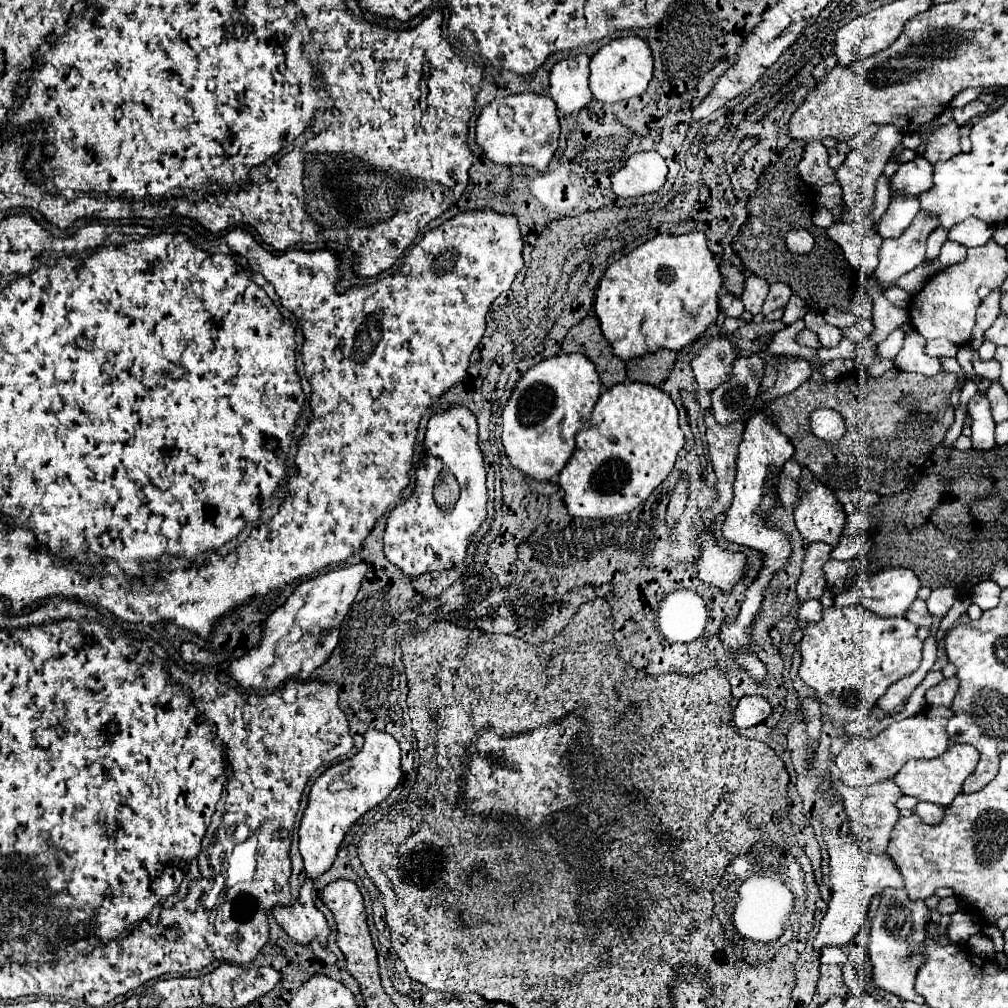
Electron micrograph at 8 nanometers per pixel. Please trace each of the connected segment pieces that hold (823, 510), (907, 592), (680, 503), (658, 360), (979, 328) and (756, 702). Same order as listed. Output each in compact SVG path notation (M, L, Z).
M816 486L812 492L802 494L800 504L794 508L794 520L798 532L808 542L826 542L836 546L846 514L830 488Z
M888 568L888 570L876 572L876 574L868 574L864 578L860 576L848 592L836 596L834 604L836 606L862 604L864 608L868 608L876 616L882 616L882 618L900 616L900 618L904 618L908 614L908 608L916 600L918 588L920 588L920 580L918 580L918 576L912 570L906 570L906 568Z
M680 478L676 488L674 488L674 492L672 492L672 498L670 498L670 504L668 504L668 516L666 516L670 528L680 520L680 514L686 508L686 502L688 502L688 484L690 482L686 482L686 478Z
M656 350L652 354L628 360L628 380L646 382L652 386L660 386L676 364L676 352L672 350Z
M1000 288L992 290L991 294L982 300L976 314L976 324L972 331L970 346L974 350L982 345L984 332L990 328L1000 313Z
M744 696L734 708L734 724L738 728L750 728L762 724L770 716L772 708L762 696Z

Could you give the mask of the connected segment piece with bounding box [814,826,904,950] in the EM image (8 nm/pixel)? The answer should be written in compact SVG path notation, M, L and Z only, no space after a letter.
M822 826L822 836L828 844L830 854L830 882L832 882L832 896L828 900L828 912L820 924L816 946L822 950L824 946L842 946L848 944L862 922L866 920L868 906L874 894L880 894L888 886L902 888L902 874L898 874L898 866L894 866L894 860L888 854L868 854L860 850L858 842L854 842L854 834L832 830L828 826Z

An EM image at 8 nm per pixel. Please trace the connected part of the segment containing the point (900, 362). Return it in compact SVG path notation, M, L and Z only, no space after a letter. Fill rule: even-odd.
M916 330L908 332L904 338L904 346L898 352L898 356L894 358L896 366L900 370L908 370L908 372L920 372L924 376L934 376L938 372L942 372L942 366L938 362L938 358L932 358L924 352L926 340L922 334L918 334Z

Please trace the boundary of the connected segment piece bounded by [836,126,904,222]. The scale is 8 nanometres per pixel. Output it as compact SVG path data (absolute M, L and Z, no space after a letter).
M882 126L872 138L866 140L866 144L870 144L870 146L854 148L846 156L846 162L836 170L836 180L838 180L838 184L842 186L842 192L844 192L844 204L850 208L850 214L846 216L846 220L860 222L870 214L868 206L872 208L872 204L874 204L872 196L874 196L874 190L876 190L876 180L882 176L882 170L884 170L886 162L890 160L894 146L902 144L902 138L904 138L904 134L896 126Z

